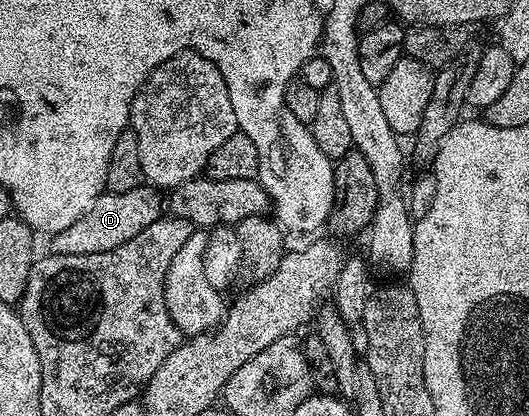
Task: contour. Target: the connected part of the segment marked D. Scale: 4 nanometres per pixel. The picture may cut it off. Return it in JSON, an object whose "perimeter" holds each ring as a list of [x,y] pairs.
{"perimeter":[[[149,185],[136,189],[128,189],[128,193],[112,193],[106,191],[80,217],[80,221],[68,225],[68,229],[60,229],[49,240],[49,250],[55,255],[83,255],[84,253],[104,253],[108,249],[116,249],[124,245],[124,241],[132,241],[136,233],[144,233],[152,221],[163,218],[164,199],[157,190]]]}

